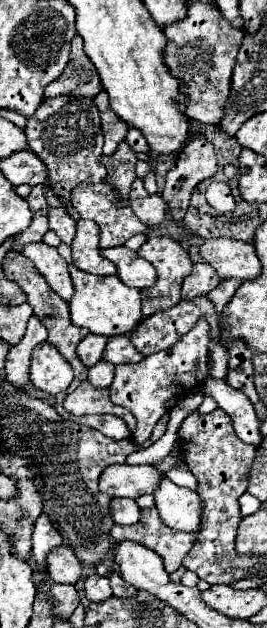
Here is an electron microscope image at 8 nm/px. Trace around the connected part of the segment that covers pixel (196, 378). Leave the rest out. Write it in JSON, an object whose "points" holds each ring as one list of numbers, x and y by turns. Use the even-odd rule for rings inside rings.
{"points":[[204,317,196,321,196,325,178,341,174,347,166,351,158,351,144,357,140,363,118,365,114,381,110,385,110,399,114,405,126,407,138,421,138,429,134,431,134,441,144,443,156,423,170,411,168,401,172,397,186,397,192,395,194,387,202,387,208,377,208,343,210,343,210,325]]}

